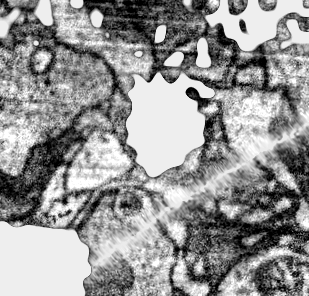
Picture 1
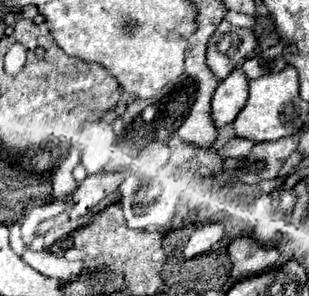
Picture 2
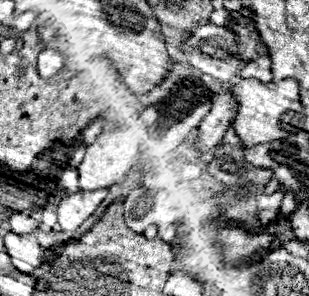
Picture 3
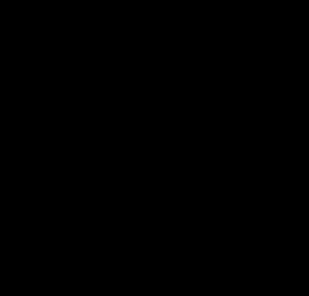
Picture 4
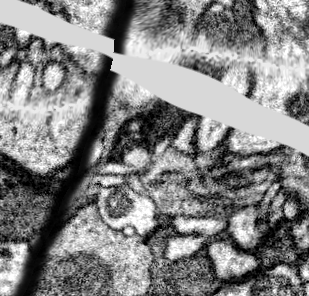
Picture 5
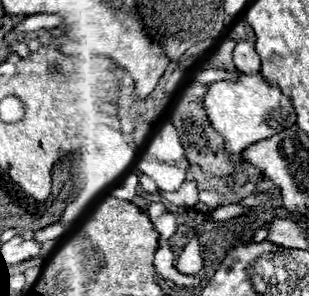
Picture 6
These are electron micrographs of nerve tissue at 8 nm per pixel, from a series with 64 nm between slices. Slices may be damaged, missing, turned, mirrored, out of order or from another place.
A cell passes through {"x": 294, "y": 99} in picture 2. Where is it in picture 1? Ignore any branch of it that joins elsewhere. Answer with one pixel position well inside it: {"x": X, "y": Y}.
{"x": 255, "y": 121}

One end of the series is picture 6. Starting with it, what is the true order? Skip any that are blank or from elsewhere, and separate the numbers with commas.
6, 1, 3, 5, 2

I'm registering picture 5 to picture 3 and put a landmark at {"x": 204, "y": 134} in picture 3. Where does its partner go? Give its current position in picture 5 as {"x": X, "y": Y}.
{"x": 188, "y": 149}

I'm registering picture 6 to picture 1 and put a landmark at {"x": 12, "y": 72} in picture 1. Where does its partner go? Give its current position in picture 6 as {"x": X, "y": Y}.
{"x": 21, "y": 78}

